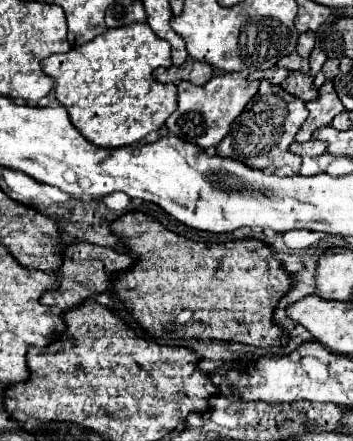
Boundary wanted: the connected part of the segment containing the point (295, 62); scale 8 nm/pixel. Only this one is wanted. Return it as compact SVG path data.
M290 53L288 57L280 59L280 61L278 61L278 67L284 67L284 69L288 69L288 71L300 71L300 73L308 73L308 69L310 69L308 61L302 59L298 53Z

